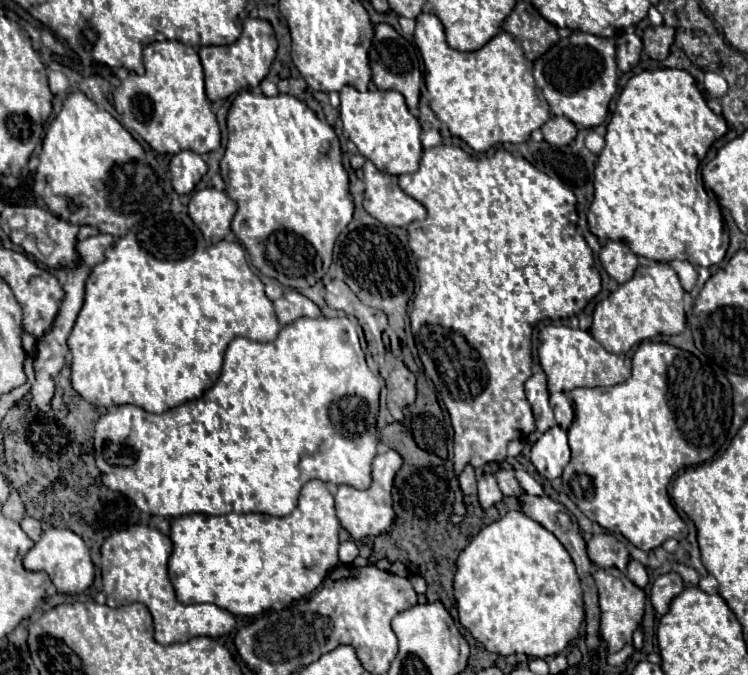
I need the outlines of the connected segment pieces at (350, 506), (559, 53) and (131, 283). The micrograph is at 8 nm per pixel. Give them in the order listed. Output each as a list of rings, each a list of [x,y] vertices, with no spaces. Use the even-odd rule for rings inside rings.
[[[388,450],[386,454],[378,454],[372,462],[372,486],[368,490],[356,490],[350,486],[338,486],[336,498],[336,516],[342,524],[342,528],[348,530],[352,540],[362,540],[366,536],[380,536],[390,532],[394,522],[394,510],[392,510],[392,482],[396,472],[402,466],[402,458],[396,450]]]
[[[572,32],[568,38],[560,38],[548,52],[544,52],[538,60],[534,60],[534,78],[536,88],[542,92],[546,102],[550,104],[556,116],[564,116],[578,126],[594,128],[602,124],[608,116],[608,104],[616,94],[616,42],[614,38],[594,36],[586,32]]]
[[[164,212],[156,222],[144,222],[144,224],[136,224],[134,228],[130,228],[130,232],[128,232],[126,236],[118,238],[118,240],[106,250],[106,260],[100,262],[98,266],[94,266],[94,270],[92,270],[88,282],[86,282],[84,306],[82,306],[82,310],[80,310],[80,314],[78,314],[78,318],[76,318],[76,324],[74,324],[74,328],[72,328],[70,336],[68,336],[68,348],[70,348],[70,352],[72,352],[72,386],[74,386],[74,390],[76,390],[86,402],[90,402],[90,404],[94,404],[94,406],[106,406],[106,408],[108,408],[108,406],[112,406],[112,404],[116,404],[116,406],[118,406],[118,404],[134,404],[134,406],[144,408],[146,412],[162,414],[162,412],[166,412],[166,410],[170,410],[170,408],[176,408],[176,406],[180,406],[180,404],[184,404],[184,402],[188,402],[188,400],[200,398],[208,388],[212,388],[212,384],[214,384],[214,382],[218,380],[218,376],[220,376],[220,370],[222,370],[222,356],[224,356],[224,352],[226,352],[226,346],[228,346],[236,336],[244,336],[244,338],[250,338],[250,340],[254,340],[254,342],[272,342],[272,340],[276,340],[278,332],[280,332],[280,324],[278,324],[278,320],[276,320],[272,302],[270,302],[270,300],[266,298],[266,294],[264,294],[264,284],[262,284],[262,280],[250,270],[250,266],[248,266],[248,262],[246,262],[246,252],[244,252],[242,244],[238,244],[238,242],[226,242],[226,240],[218,242],[216,246],[214,246],[214,244],[206,244],[206,240],[202,238],[198,226],[190,220],[188,214]]]

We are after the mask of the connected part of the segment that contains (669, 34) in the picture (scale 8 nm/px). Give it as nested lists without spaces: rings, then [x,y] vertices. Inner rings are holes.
[[[648,26],[642,34],[644,52],[654,60],[664,60],[668,56],[670,44],[674,42],[674,28],[670,26]]]

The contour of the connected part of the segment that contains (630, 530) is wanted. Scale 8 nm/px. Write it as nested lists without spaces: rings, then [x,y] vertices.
[[[642,342],[639,344],[634,355],[632,357],[632,376],[622,382],[622,384],[616,384],[616,386],[600,386],[600,388],[574,388],[570,392],[570,398],[572,398],[572,404],[574,404],[574,422],[572,422],[572,428],[568,430],[568,444],[570,444],[570,450],[572,450],[572,460],[570,464],[564,468],[564,474],[562,474],[562,492],[592,520],[592,522],[598,522],[602,528],[606,528],[608,532],[614,532],[614,534],[622,534],[624,538],[628,538],[636,548],[640,550],[652,550],[652,548],[658,548],[662,542],[670,540],[670,538],[676,538],[676,540],[682,540],[688,536],[688,528],[684,524],[684,520],[678,516],[678,512],[674,510],[670,498],[668,498],[668,484],[672,480],[672,476],[686,468],[686,466],[694,466],[694,464],[702,464],[710,458],[714,458],[720,448],[724,446],[726,442],[726,436],[728,436],[728,428],[732,424],[732,390],[730,390],[730,382],[728,378],[724,376],[724,372],[720,374],[704,374],[702,370],[702,364],[700,360],[686,352],[686,350],[680,350],[680,348],[674,348],[670,344],[664,344],[664,342]]]

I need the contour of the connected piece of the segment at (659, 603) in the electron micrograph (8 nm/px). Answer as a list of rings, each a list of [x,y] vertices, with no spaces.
[[[676,572],[662,574],[654,580],[652,590],[650,590],[650,602],[656,608],[658,614],[666,614],[672,598],[676,598],[684,590],[682,578]]]

